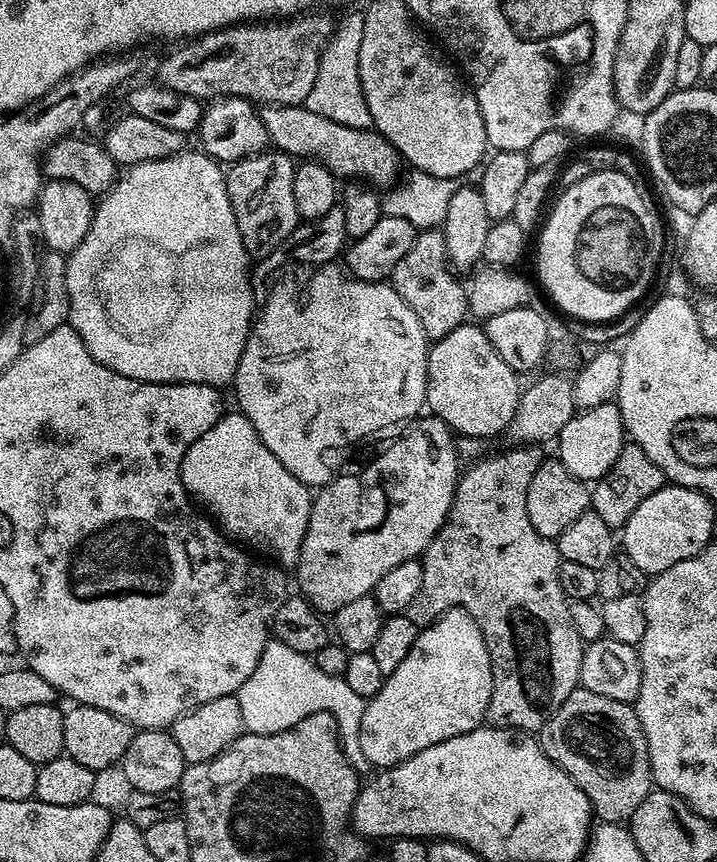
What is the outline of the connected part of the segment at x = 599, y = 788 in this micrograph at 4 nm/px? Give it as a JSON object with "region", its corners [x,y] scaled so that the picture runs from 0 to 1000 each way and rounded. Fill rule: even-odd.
{"region":[[[806,796],[753,846],[750,857],[762,879],[777,886],[815,918],[826,932],[827,943],[841,955],[869,957],[880,952],[884,940],[890,940],[904,920],[911,918],[901,852],[881,817],[862,814],[856,810],[840,810],[840,805],[828,805]]]}

